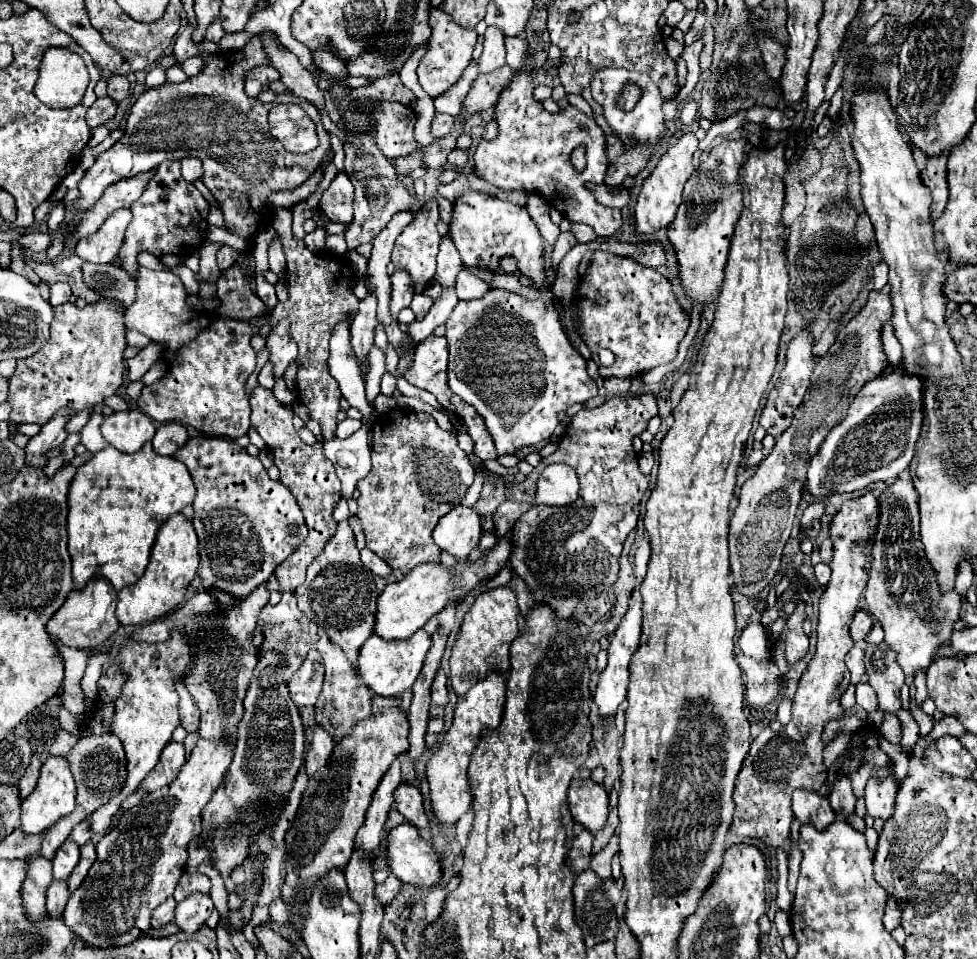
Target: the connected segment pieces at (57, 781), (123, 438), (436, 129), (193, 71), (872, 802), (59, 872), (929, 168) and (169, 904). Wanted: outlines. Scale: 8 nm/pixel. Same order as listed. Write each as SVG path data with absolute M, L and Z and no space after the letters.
M48 756L46 762L42 764L34 792L22 802L22 830L26 834L40 834L42 830L54 826L62 816L74 810L74 800L76 800L76 782L68 760L64 756Z
M126 410L108 416L100 426L100 432L106 442L120 452L136 452L154 438L156 428L152 420L140 410Z
M436 114L434 122L432 122L432 134L434 134L436 138L442 138L442 136L452 134L452 130L454 130L454 116Z
M192 56L192 58L186 58L184 62L180 62L180 68L188 74L188 76L196 76L200 70L202 70L204 62L198 58L198 56Z
M894 770L884 776L884 780L868 780L866 788L866 810L872 818L890 818L894 796L898 792L898 784L894 778Z
M66 840L58 848L58 852L56 852L54 860L52 860L52 864L54 864L54 880L68 880L74 866L78 864L78 856L80 856L78 844Z
M942 152L940 156L932 156L932 160L926 162L920 178L932 192L932 218L938 220L946 208L948 200L948 182L946 182L946 160L948 152Z
M168 898L164 904L160 904L154 912L152 912L152 928L162 928L168 922L174 920L174 908L176 908L176 900Z

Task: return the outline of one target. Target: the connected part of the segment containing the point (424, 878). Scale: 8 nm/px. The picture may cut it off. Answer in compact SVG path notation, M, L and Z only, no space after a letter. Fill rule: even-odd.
M400 824L388 834L388 866L402 882L426 888L434 886L444 870L440 854L412 824Z

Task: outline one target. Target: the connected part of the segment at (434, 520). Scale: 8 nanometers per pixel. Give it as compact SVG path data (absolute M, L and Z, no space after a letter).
M414 410L378 414L372 422L372 470L356 484L366 546L402 574L420 562L440 562L432 530L444 514L462 502L472 480L474 468L466 452L458 446L454 432L442 430L434 416Z

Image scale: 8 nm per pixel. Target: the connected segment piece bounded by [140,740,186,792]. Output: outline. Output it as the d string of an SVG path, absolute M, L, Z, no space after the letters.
M168 742L164 752L160 754L160 760L156 764L156 768L146 776L146 780L140 784L140 788L144 788L146 792L152 792L152 790L160 790L162 786L170 784L172 780L176 780L182 764L186 762L186 756L184 756L184 746L178 744L178 742Z

